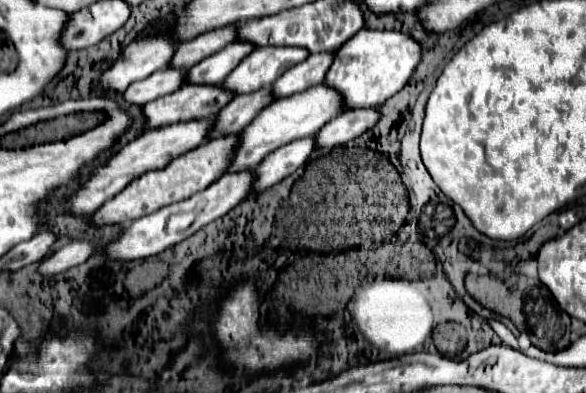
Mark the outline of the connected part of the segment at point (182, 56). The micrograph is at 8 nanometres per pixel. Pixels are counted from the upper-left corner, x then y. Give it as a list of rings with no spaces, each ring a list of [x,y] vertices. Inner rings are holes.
[[[232,24],[232,26],[222,28],[222,30],[212,30],[212,32],[200,34],[198,38],[194,38],[190,42],[178,44],[174,58],[170,60],[170,66],[186,66],[186,70],[188,70],[190,66],[198,64],[206,56],[216,54],[218,50],[222,50],[224,46],[234,42],[236,28],[238,28],[238,24]]]

